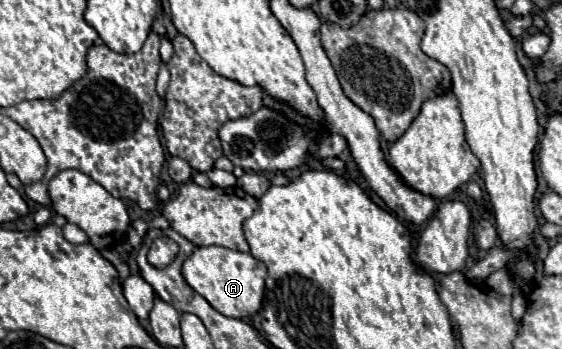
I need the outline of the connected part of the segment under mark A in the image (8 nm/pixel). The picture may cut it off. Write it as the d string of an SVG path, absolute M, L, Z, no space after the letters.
M223 246L195 248L195 252L183 262L181 272L187 284L197 294L201 294L217 312L229 318L245 320L245 318L251 318L261 308L267 268L251 254L243 254L239 250L229 250Z

